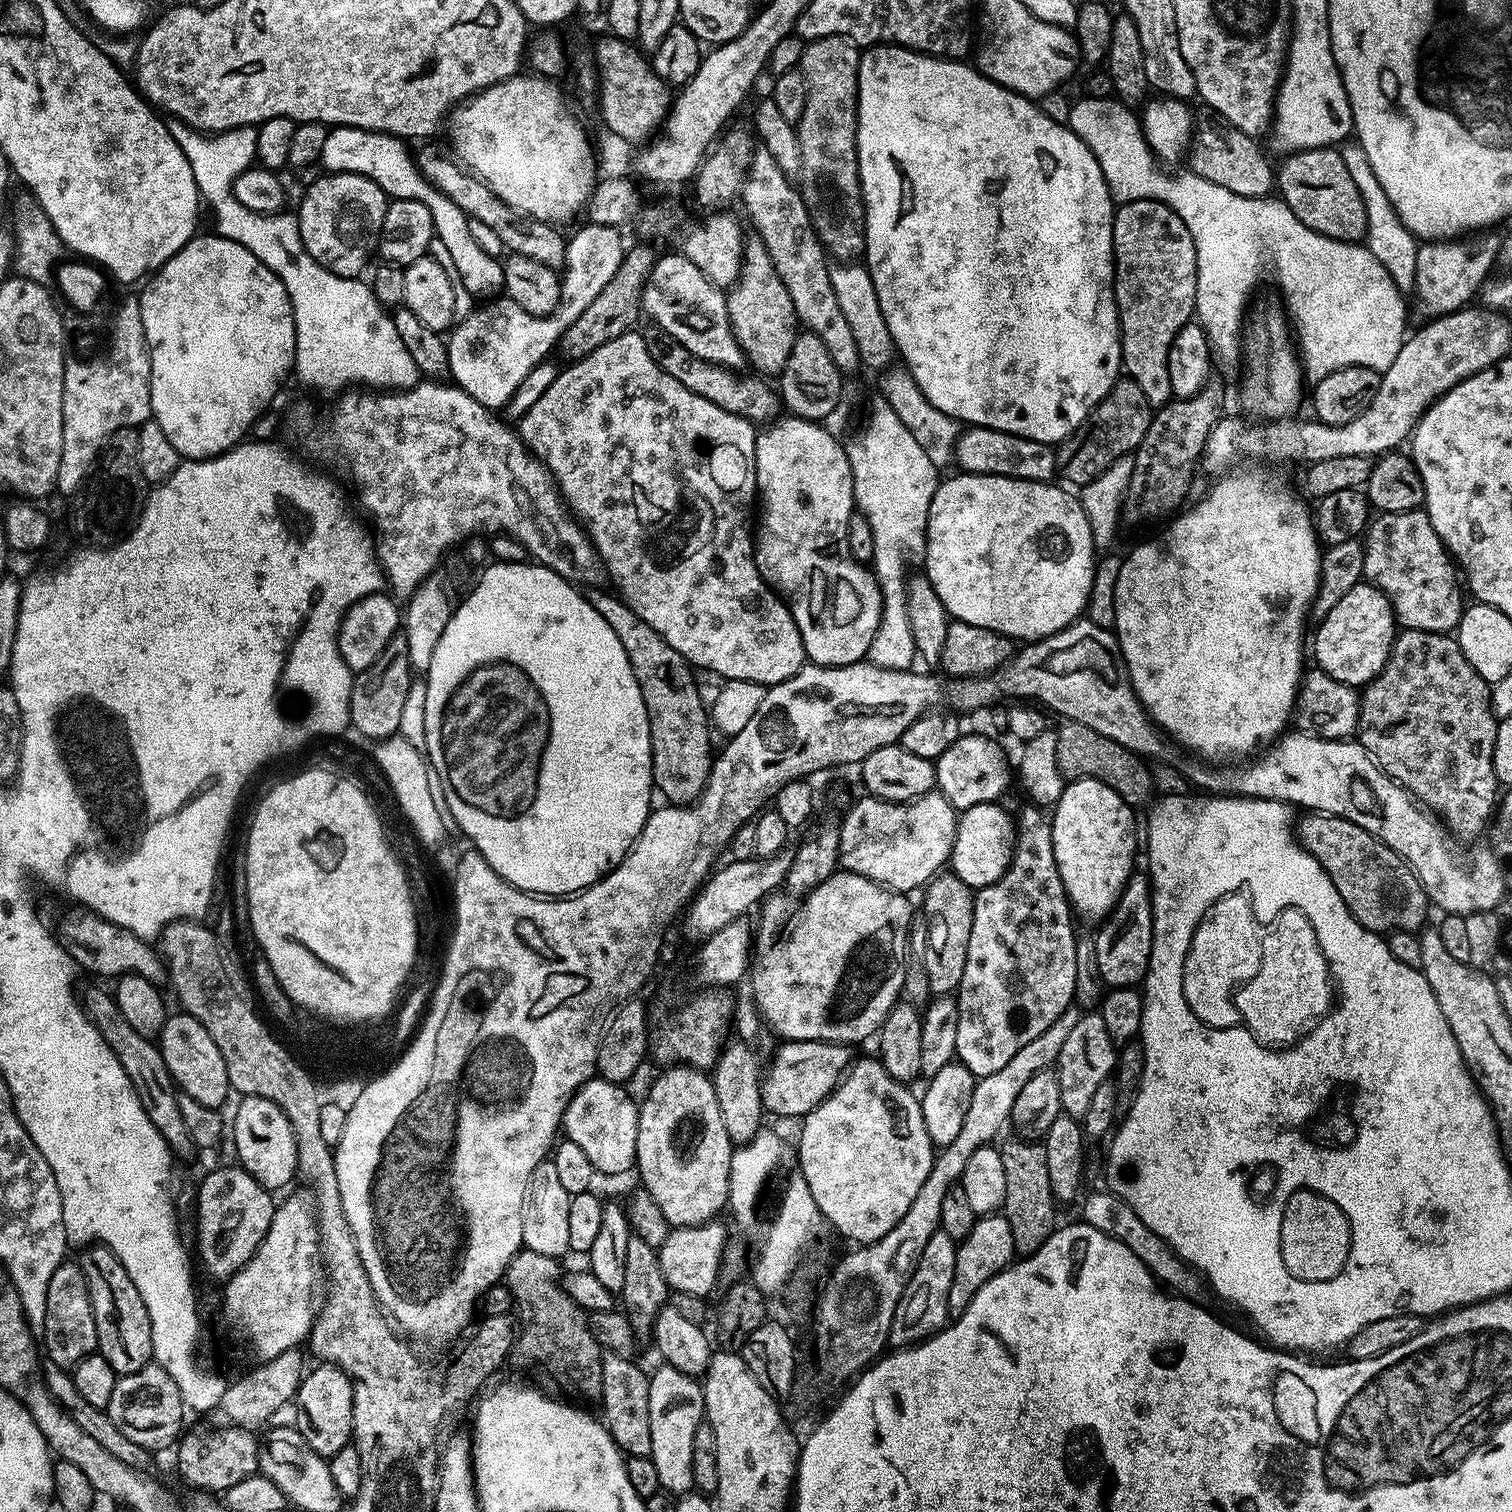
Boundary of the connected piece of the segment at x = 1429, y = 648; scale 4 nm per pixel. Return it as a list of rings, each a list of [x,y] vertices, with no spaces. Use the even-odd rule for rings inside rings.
[[[1413,628],[1401,631],[1392,643],[1383,670],[1363,685],[1359,698],[1358,742],[1380,771],[1445,825],[1456,824],[1450,828],[1453,837],[1474,839],[1484,828],[1480,820],[1493,815],[1498,800],[1498,781],[1492,761],[1497,721],[1490,711],[1490,685],[1470,666],[1462,654],[1460,641],[1452,634],[1419,632]]]

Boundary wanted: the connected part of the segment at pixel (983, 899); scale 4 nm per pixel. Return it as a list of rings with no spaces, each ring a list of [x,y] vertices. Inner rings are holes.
[[[1027,806],[1020,812],[1016,825],[1016,849],[1010,866],[990,886],[979,889],[972,901],[970,942],[966,946],[966,970],[955,997],[958,1006],[958,1042],[956,1056],[979,1078],[1002,1070],[1026,1042],[1034,1042],[1038,1034],[1058,1019],[1073,1003],[1078,975],[1075,952],[1078,936],[1072,933],[1074,914],[1054,862],[1052,825],[1039,807]]]

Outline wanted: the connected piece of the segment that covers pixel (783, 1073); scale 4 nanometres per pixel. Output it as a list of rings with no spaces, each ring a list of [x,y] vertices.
[[[789,1040],[779,1046],[781,1048],[777,1050],[772,1065],[769,1066],[768,1072],[766,1068],[760,1082],[761,1106],[765,1113],[772,1115],[773,1112],[776,1116],[803,1118],[814,1111],[834,1091],[854,1060],[853,1049],[846,1044],[827,1044],[821,1040]]]

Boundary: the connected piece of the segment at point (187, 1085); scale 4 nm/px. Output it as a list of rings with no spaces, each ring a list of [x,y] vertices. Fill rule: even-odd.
[[[187,1014],[179,1015],[169,1015],[165,1019],[158,1037],[158,1047],[172,1076],[172,1083],[183,1095],[194,1098],[194,1102],[207,1108],[223,1109],[223,1104],[230,1097],[230,1085],[222,1050],[214,1046],[214,1038],[206,1034],[206,1026],[202,1026],[202,1022]]]

